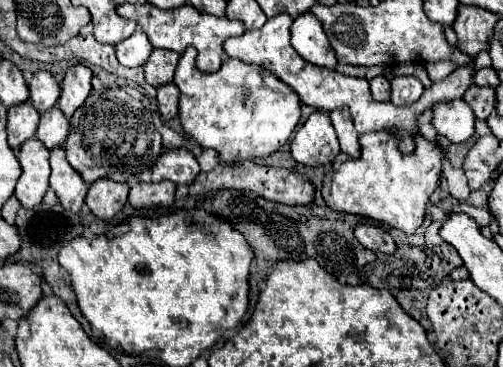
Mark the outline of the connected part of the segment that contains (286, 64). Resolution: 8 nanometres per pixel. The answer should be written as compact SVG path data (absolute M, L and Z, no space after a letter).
M275 16L269 18L265 22L263 28L259 30L247 30L237 38L227 38L223 44L223 50L229 58L237 58L243 60L245 64L257 64L261 68L267 68L269 72L273 72L275 76L279 76L285 84L289 84L301 98L303 104L313 106L317 110L323 112L331 112L333 108L337 108L339 104L347 106L355 124L355 130L359 134L365 132L393 132L399 138L399 152L411 154L415 150L415 136L419 134L417 128L417 118L427 110L433 108L437 102L449 102L455 98L461 98L463 92L473 84L473 64L469 66L461 66L455 72L451 72L445 80L433 82L429 88L423 90L421 98L409 106L395 106L393 102L375 102L369 90L369 82L365 78L353 78L353 76L345 76L339 74L337 70L327 70L327 68L317 68L317 66L309 66L291 46L291 24L293 18L291 16Z

